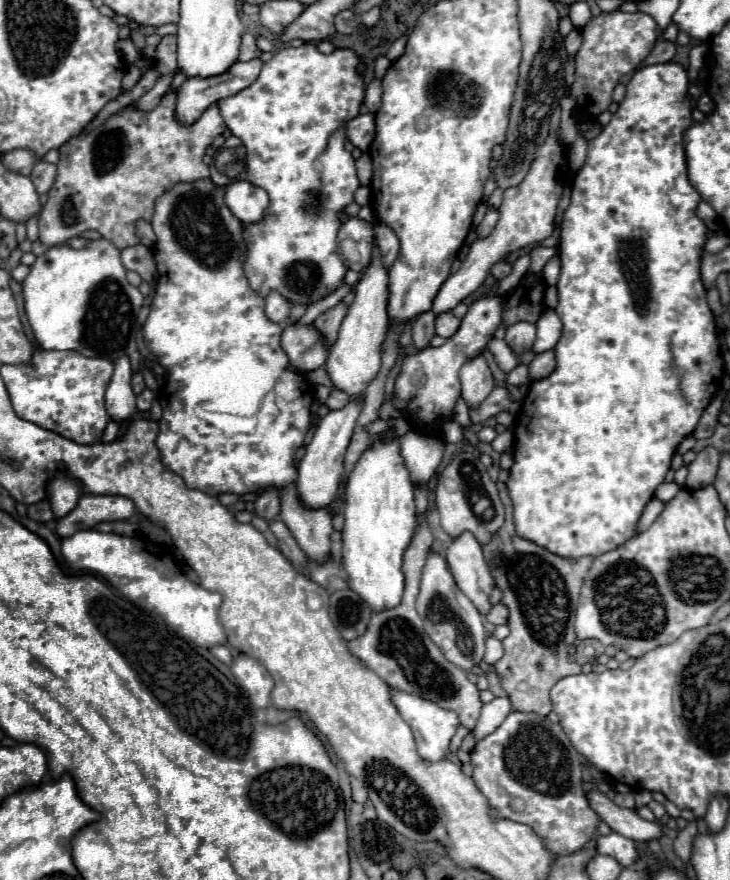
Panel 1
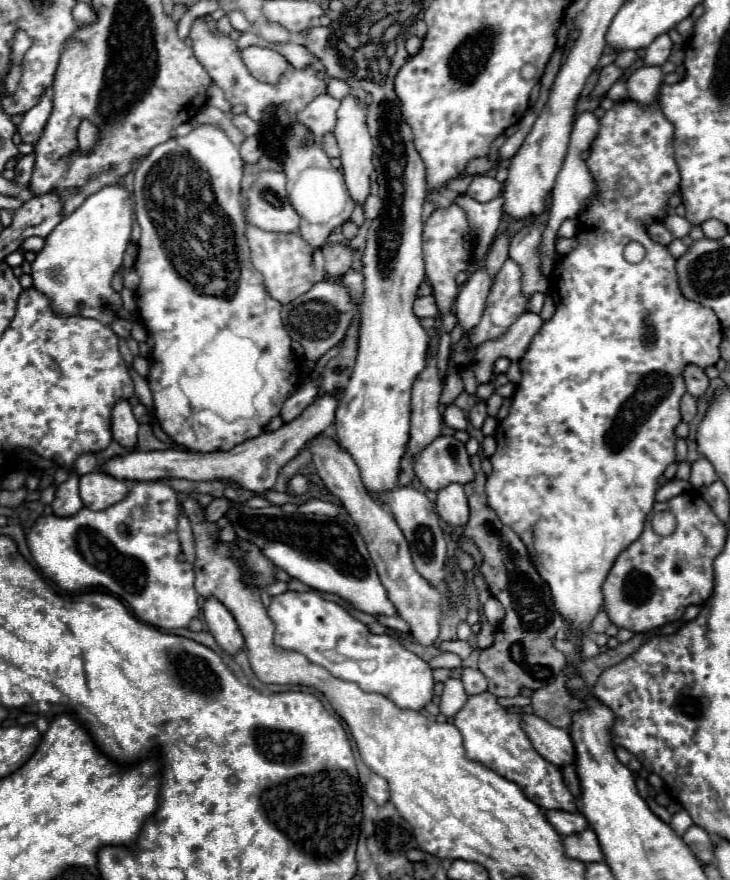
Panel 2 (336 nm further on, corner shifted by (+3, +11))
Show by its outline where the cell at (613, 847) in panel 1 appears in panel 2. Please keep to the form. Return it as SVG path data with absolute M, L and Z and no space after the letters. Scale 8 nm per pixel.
M550 809L550 811L546 811L544 815L546 815L548 823L550 823L562 837L572 835L572 833L580 833L580 831L584 831L584 829L588 827L588 821L584 819L582 813L566 813L566 811L554 811L554 809Z

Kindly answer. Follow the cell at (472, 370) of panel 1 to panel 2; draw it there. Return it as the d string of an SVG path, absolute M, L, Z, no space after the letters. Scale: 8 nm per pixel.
M486 267L476 269L462 285L456 299L456 317L464 333L470 333L472 327L478 325L486 307L490 287L492 287L492 277L488 275Z

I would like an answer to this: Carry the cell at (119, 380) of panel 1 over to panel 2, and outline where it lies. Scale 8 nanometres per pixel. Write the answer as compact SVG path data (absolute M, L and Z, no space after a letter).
M118 401L112 409L112 435L114 441L122 447L136 447L138 421L132 415L132 407L128 401Z

